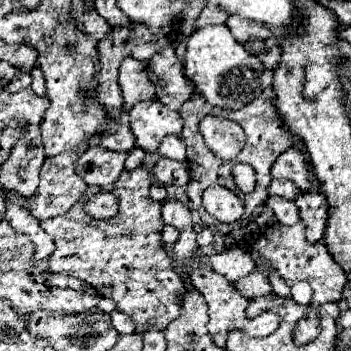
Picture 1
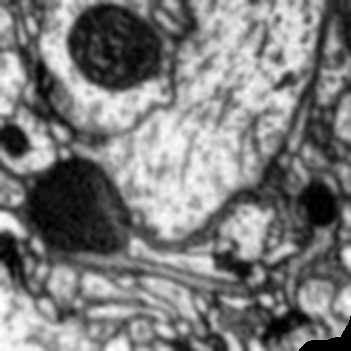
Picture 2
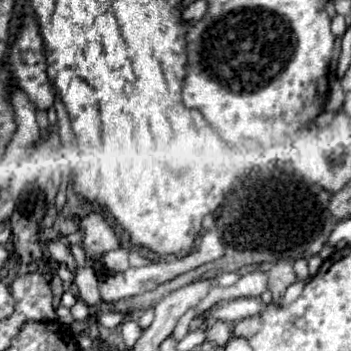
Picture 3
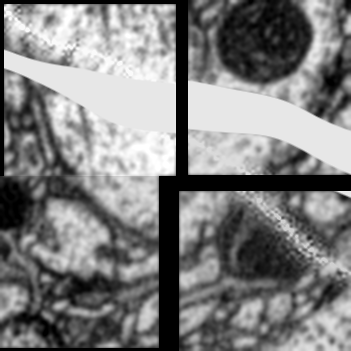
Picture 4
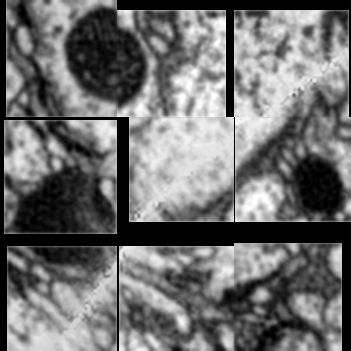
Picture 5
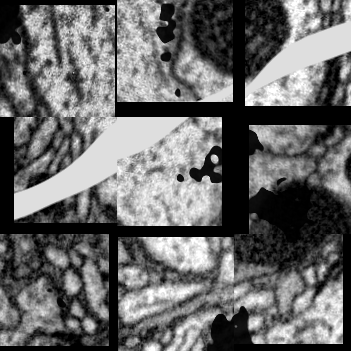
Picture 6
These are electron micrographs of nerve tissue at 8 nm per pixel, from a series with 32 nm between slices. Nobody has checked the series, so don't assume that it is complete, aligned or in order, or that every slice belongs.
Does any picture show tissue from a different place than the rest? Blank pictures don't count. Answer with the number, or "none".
1

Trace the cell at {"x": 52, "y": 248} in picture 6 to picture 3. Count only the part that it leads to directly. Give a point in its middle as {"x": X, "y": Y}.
{"x": 54, "y": 250}

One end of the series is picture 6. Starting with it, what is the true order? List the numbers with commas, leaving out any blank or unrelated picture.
6, 3, 2, 4, 5

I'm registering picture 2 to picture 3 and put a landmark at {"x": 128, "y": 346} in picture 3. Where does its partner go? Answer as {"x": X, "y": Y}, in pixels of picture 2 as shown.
{"x": 217, "y": 326}

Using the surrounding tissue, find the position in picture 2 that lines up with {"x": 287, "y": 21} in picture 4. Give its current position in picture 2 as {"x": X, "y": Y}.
{"x": 90, "y": 29}

